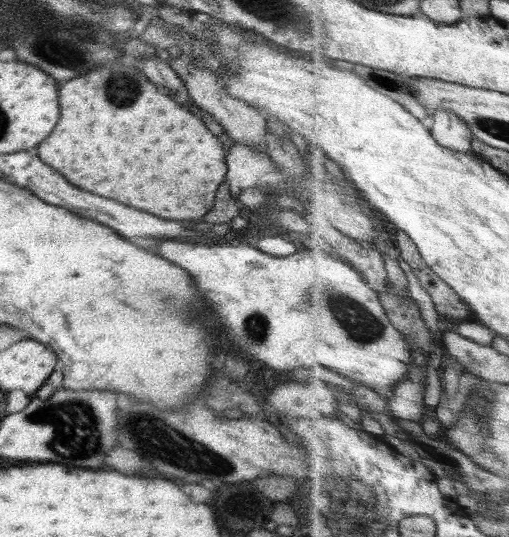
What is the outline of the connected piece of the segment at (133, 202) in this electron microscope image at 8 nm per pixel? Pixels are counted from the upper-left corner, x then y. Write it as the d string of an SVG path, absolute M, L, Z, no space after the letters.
M126 57L65 82L59 88L59 104L61 120L47 140L39 144L39 158L63 174L73 186L167 220L197 220L213 208L215 192L227 172L221 142L197 116L175 104L169 96L159 94L144 72L139 72Z

